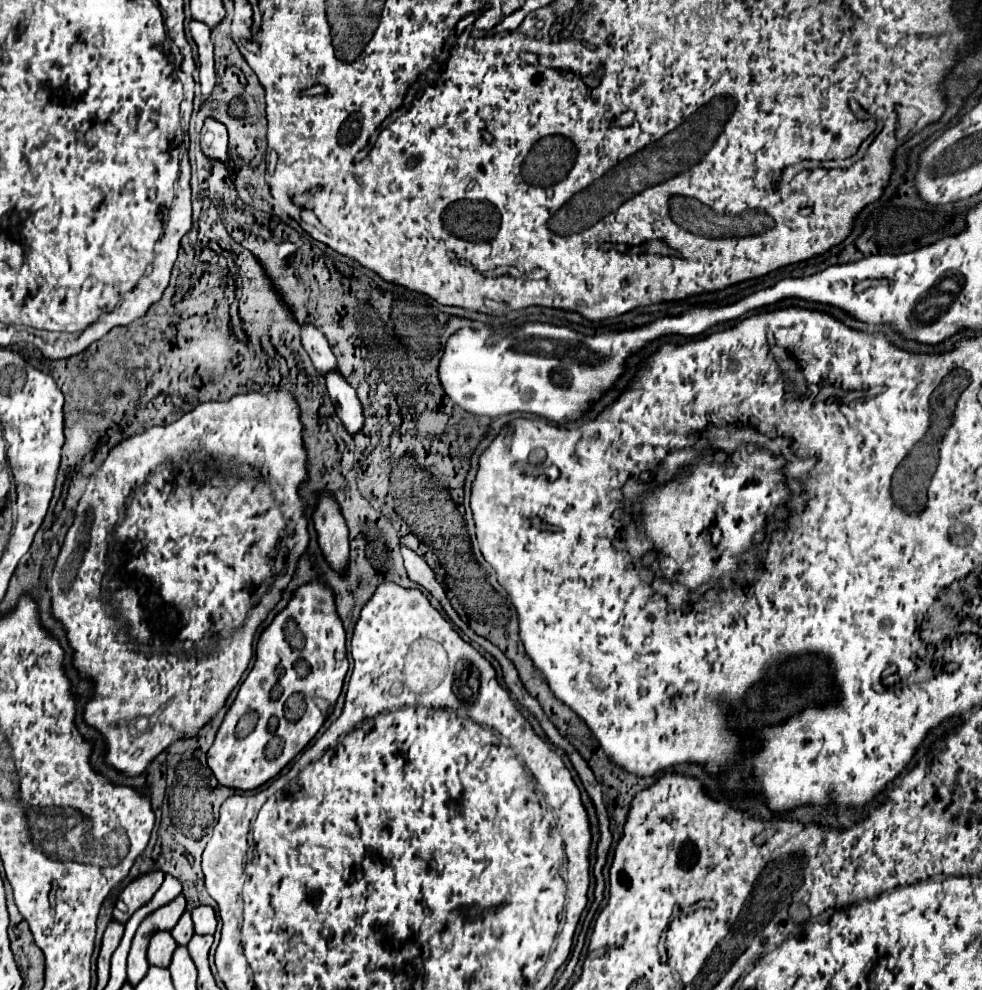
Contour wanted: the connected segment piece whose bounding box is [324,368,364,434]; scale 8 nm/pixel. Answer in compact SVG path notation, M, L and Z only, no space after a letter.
M338 368L332 372L326 372L326 386L328 394L336 406L336 414L344 422L350 434L356 434L362 428L364 416L362 416L362 404L356 396L356 390L346 382L346 378L340 374Z

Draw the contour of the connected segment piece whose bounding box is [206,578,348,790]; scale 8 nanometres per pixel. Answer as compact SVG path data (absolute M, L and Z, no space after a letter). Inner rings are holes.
M314 578L294 590L290 602L260 634L254 668L242 682L238 696L228 708L218 728L216 740L206 754L208 766L222 786L252 790L278 776L280 770L318 734L326 716L332 712L336 698L340 696L344 676L348 672L346 632L340 616L336 616L334 600L336 598L332 588L322 578ZM288 618L294 618L304 634L302 648L292 648L284 634L284 624ZM278 666L282 666L280 674ZM292 692L302 692L306 700L306 712L296 724L286 720L282 710L286 698ZM248 710L258 712L258 724L246 738L236 738L234 728L240 716Z

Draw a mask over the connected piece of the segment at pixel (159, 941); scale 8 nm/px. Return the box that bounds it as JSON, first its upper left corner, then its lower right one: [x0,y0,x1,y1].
[148,932,178,968]

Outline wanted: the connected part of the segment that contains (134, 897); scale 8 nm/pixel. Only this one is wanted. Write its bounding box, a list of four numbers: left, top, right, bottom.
[114,870,164,924]

